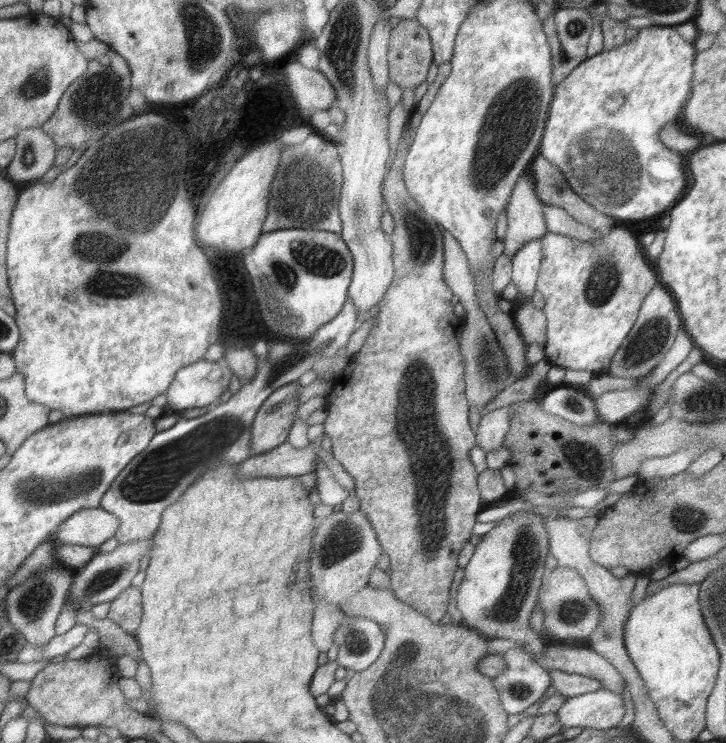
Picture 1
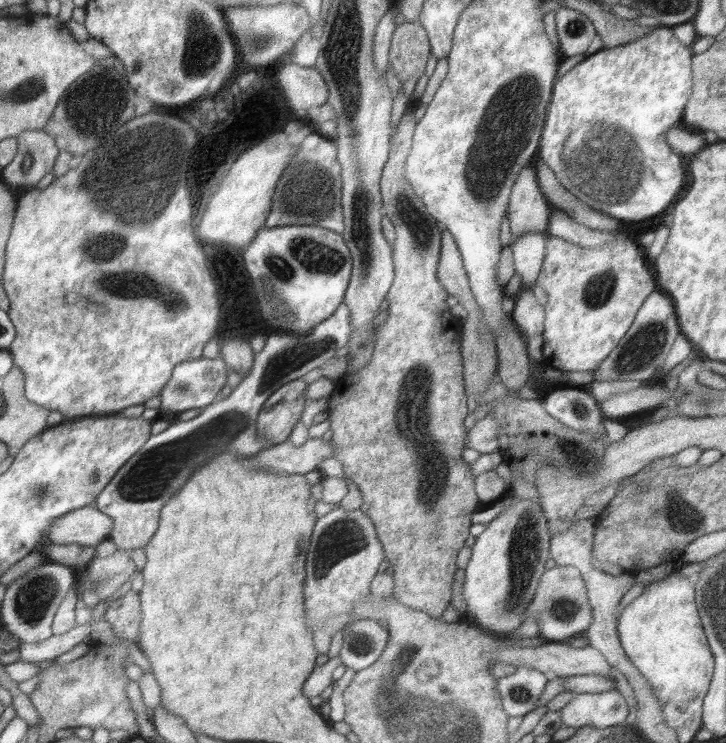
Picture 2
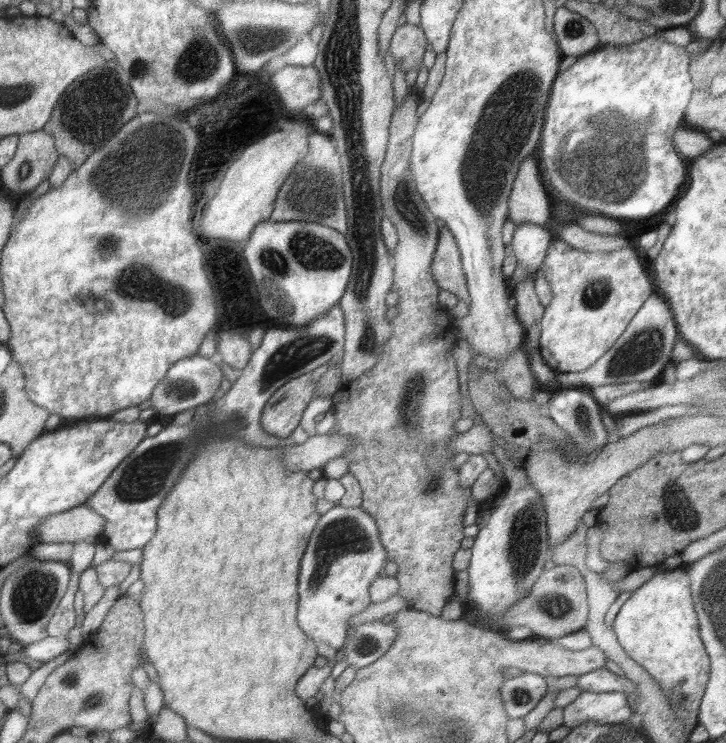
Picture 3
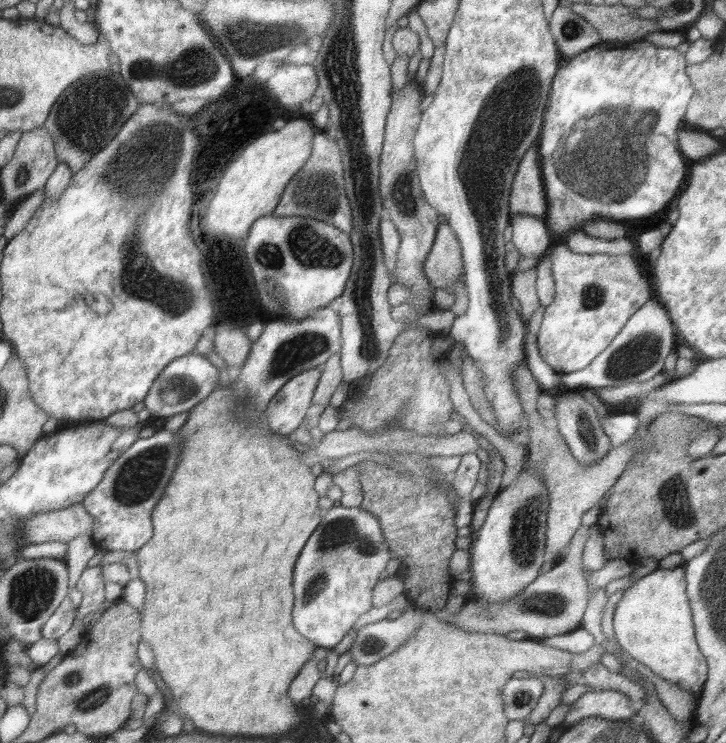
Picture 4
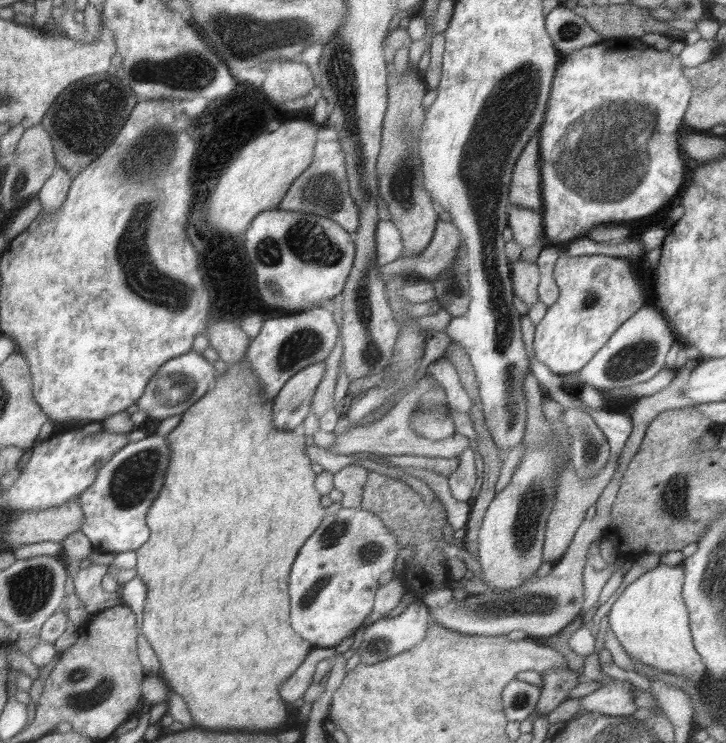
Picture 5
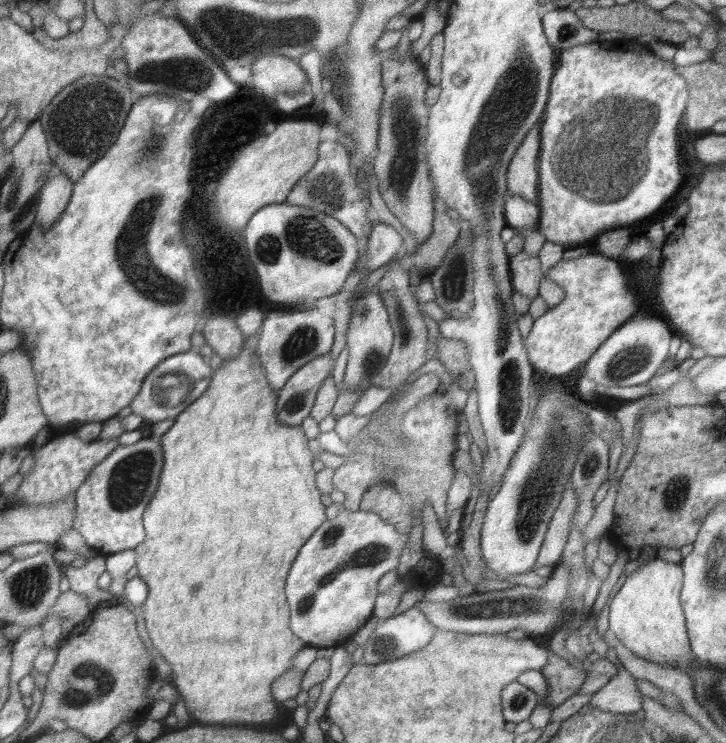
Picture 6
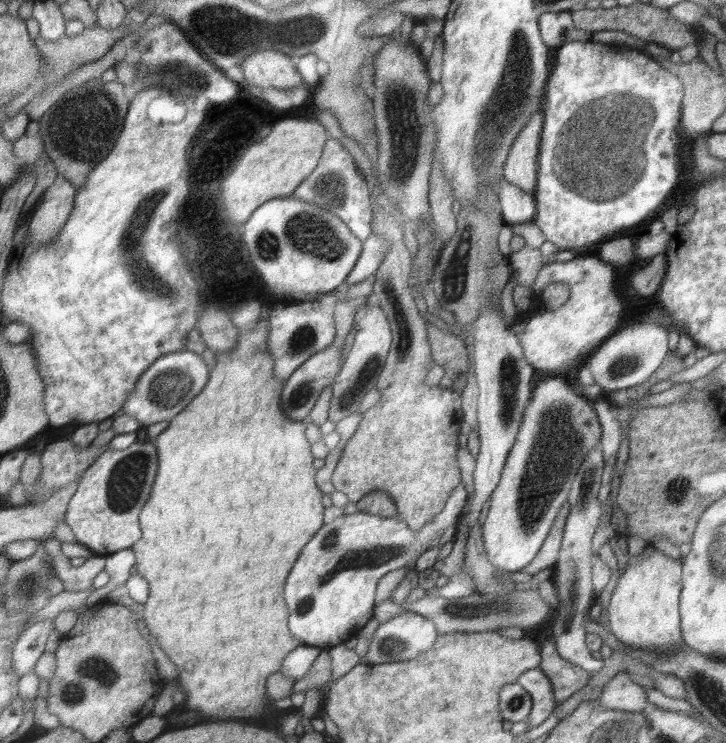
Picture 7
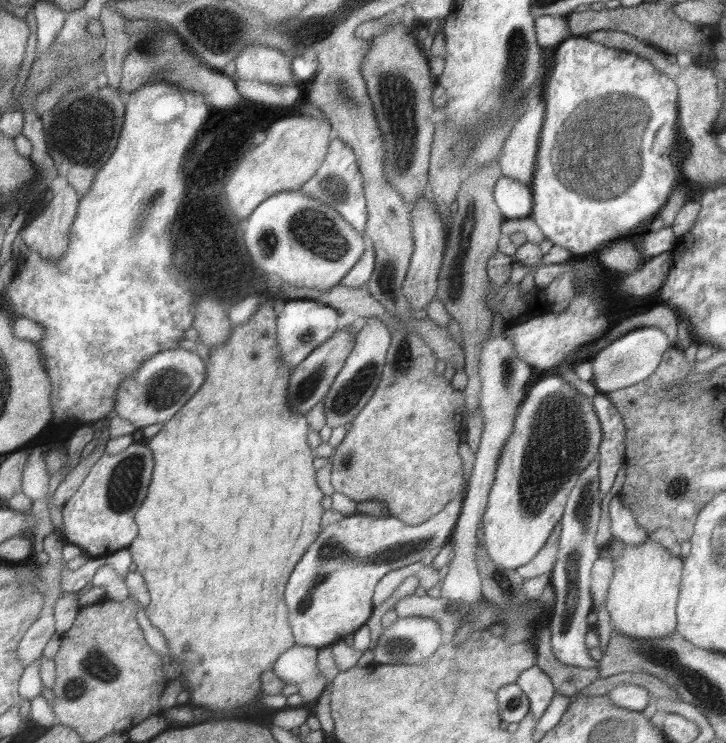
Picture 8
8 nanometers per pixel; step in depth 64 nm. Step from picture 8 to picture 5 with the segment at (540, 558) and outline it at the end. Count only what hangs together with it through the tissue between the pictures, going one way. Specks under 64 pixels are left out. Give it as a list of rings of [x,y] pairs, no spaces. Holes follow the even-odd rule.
[[[611,455],[611,458],[601,472],[587,480],[580,480],[576,476],[575,468],[571,463],[570,457],[565,466],[561,468],[561,472],[559,472],[559,476],[557,476],[557,497],[552,512],[550,513],[545,532],[542,557],[544,563],[550,562],[555,564],[569,549],[573,541],[573,536],[576,534],[578,527],[585,520],[585,512],[592,504],[595,504],[599,496],[603,493],[603,490],[611,481],[612,475],[619,465],[619,456],[620,455]]]

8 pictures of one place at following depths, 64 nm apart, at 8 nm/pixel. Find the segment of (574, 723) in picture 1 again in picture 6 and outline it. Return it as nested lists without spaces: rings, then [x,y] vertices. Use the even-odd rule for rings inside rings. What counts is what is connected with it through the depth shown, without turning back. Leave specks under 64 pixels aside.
[[[609,649],[607,659],[618,666],[618,674],[616,678],[611,678],[604,688],[593,694],[588,705],[612,714],[638,713],[643,708],[644,697],[638,690],[637,680],[623,668],[614,651],[610,652]]]

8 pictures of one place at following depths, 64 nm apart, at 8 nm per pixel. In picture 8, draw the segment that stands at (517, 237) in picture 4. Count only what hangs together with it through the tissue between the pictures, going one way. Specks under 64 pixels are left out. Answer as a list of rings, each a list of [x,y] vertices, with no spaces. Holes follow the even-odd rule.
[[[498,178],[494,199],[505,219],[531,217],[534,208],[531,188],[512,178]]]

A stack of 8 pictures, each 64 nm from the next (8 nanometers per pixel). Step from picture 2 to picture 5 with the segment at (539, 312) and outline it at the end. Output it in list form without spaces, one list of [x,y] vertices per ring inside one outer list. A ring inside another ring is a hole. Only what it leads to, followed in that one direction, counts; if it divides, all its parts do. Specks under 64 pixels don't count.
[[[521,256],[511,265],[514,294],[526,304],[529,311],[539,302],[538,285],[541,272],[537,262],[526,262]]]

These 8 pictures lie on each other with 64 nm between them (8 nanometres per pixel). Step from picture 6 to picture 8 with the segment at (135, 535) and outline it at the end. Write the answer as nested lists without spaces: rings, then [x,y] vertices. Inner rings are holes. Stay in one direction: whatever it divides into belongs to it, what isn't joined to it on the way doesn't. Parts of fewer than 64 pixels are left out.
[[[145,442],[132,443],[120,454],[102,455],[75,494],[61,508],[63,541],[77,546],[90,557],[106,557],[128,548],[138,532],[135,514],[144,502],[152,480],[153,457]]]

